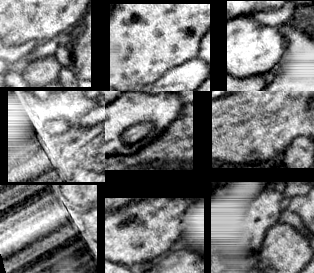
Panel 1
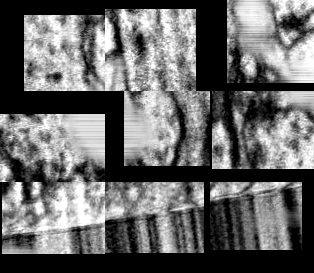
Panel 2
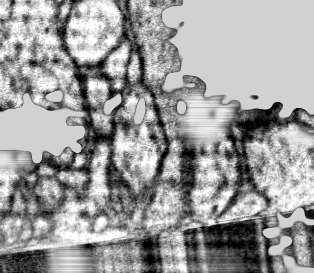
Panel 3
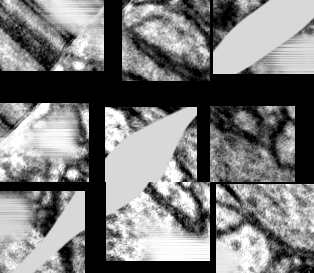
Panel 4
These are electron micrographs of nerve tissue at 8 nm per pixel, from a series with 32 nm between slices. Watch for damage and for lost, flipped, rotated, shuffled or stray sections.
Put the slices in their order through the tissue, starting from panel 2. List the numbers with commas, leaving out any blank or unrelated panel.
2, 4, 3, 1

